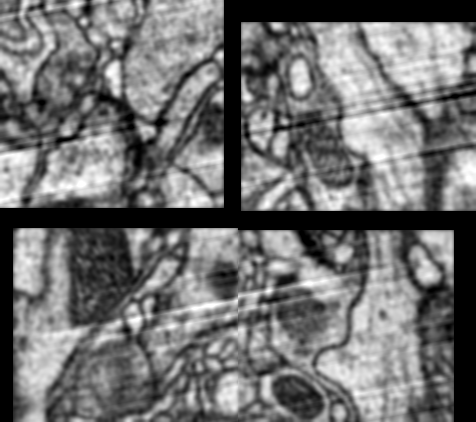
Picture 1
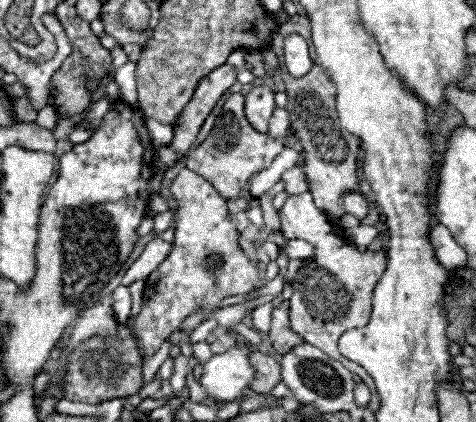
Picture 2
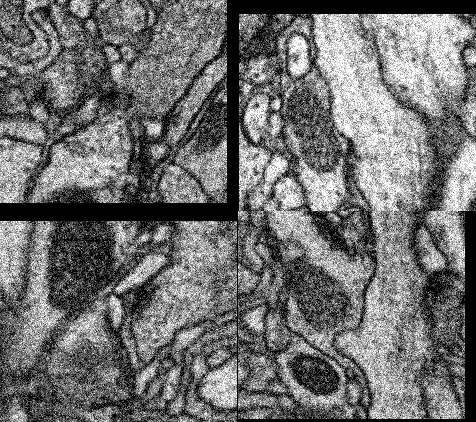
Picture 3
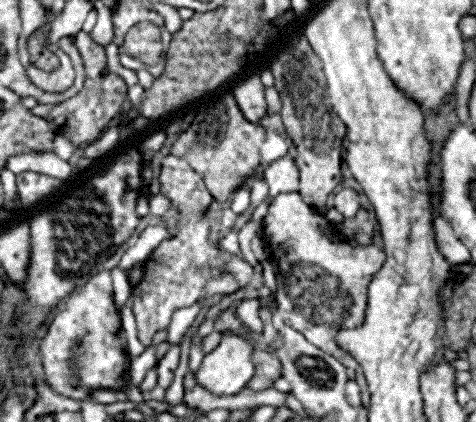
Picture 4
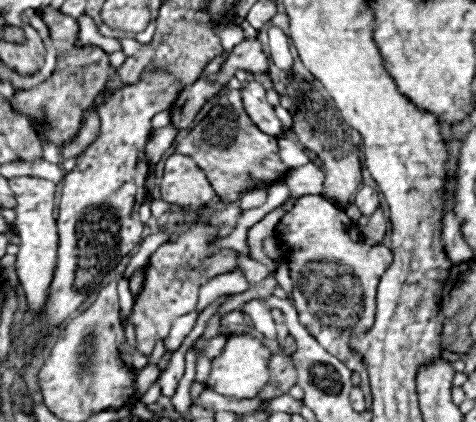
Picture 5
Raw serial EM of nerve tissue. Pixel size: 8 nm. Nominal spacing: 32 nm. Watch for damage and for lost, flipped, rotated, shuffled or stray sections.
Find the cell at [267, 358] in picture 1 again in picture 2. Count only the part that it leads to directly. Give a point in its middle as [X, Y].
[285, 340]

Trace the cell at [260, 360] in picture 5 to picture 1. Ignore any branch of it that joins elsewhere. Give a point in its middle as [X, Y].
[236, 392]

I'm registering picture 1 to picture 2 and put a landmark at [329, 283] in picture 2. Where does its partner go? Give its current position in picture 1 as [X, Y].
[306, 302]

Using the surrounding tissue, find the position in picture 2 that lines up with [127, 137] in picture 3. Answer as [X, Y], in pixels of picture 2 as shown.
[136, 142]

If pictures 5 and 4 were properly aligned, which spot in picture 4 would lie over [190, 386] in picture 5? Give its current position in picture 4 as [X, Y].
[183, 382]

